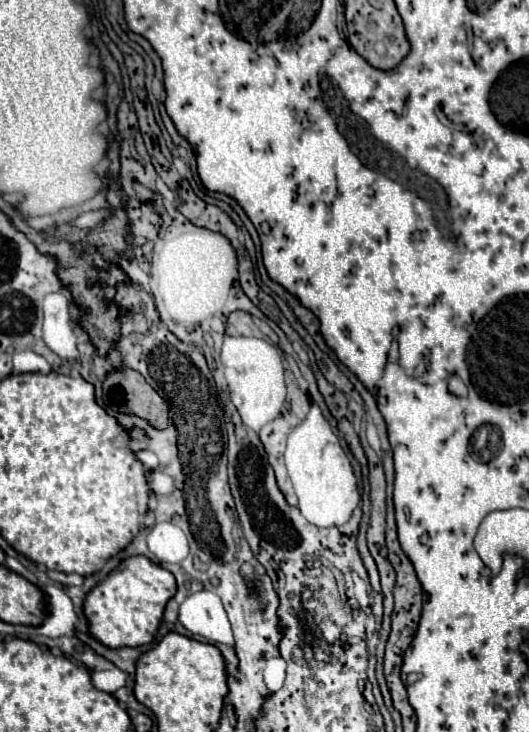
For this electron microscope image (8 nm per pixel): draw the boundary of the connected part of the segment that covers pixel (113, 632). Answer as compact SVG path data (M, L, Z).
M129 557L119 563L111 575L99 583L85 599L89 631L107 647L139 647L155 639L167 601L177 593L171 571L147 557Z

